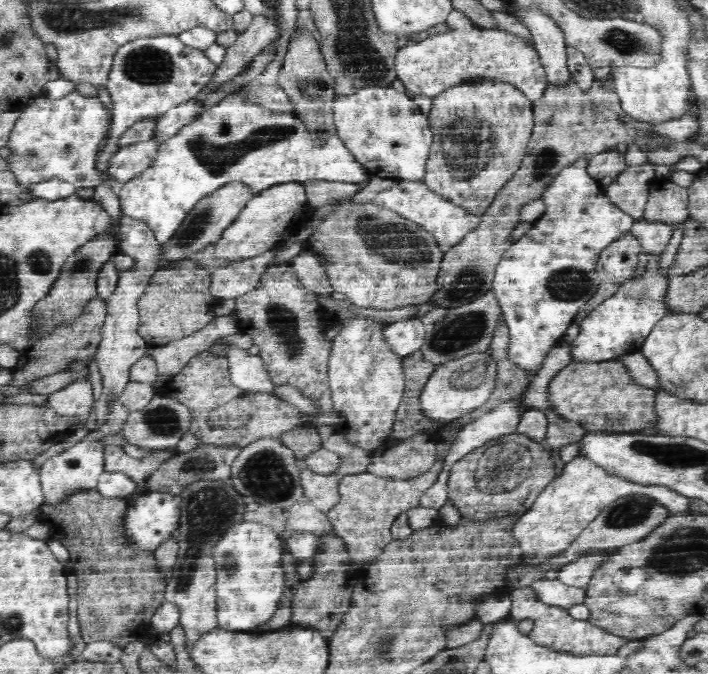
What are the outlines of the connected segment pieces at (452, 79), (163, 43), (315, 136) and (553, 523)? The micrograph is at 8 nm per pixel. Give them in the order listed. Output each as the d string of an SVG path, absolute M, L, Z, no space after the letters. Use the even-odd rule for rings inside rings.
M454 9L447 16L446 30L432 34L418 42L409 41L399 48L395 60L397 77L408 93L433 98L438 92L470 77L490 75L514 83L533 101L548 91L549 82L537 51L502 30L479 27L462 11Z
M177 34L145 36L126 43L118 50L107 78L112 100L112 124L104 146L97 152L95 169L107 174L120 152L120 140L139 118L160 116L169 108L201 95L214 79L219 64L214 64L204 49L184 44Z
M254 80L254 81L252 81L252 82L250 82L250 83L248 83L248 84L246 84L246 86L242 86L242 88L240 88L240 89L238 89L238 90L236 90L236 91L234 91L234 92L231 92L231 93L230 93L230 94L227 94L227 95L226 95L226 96L223 96L223 97L222 97L222 98L221 98L221 99L220 99L220 100L217 100L217 101L216 101L216 102L215 102L215 103L214 103L214 106L210 106L210 108L203 108L203 109L202 109L202 110L201 110L201 113L200 113L200 114L199 114L199 115L198 115L198 116L197 116L197 117L196 117L196 120L193 120L193 121L192 121L192 122L190 122L190 123L188 123L188 124L185 124L185 125L184 125L184 126L183 126L183 127L182 127L182 128L181 128L181 129L178 129L178 132L175 132L175 133L174 133L174 136L171 136L171 137L170 137L170 138L168 138L168 139L166 139L166 144L164 144L164 148L162 148L162 150L160 150L160 154L158 154L158 158L156 158L156 163L155 163L155 164L154 164L154 165L153 165L153 166L152 166L152 168L150 168L150 169L148 169L148 170L146 170L146 172L144 172L144 174L142 174L142 175L141 175L141 176L140 176L140 177L139 177L139 178L138 178L138 179L135 179L135 180L132 180L132 181L129 181L129 182L128 182L128 183L126 183L126 184L125 184L125 186L124 186L124 187L122 187L122 189L121 189L121 190L120 190L120 194L119 194L119 198L120 198L120 201L121 201L121 210L122 210L122 213L123 213L123 215L128 215L128 216L131 216L131 217L132 217L132 218L135 218L135 219L138 219L138 220L143 220L143 222L144 222L144 223L146 223L146 224L147 224L147 226L148 226L148 227L149 227L149 228L150 228L150 231L152 231L152 233L153 233L153 234L154 234L154 235L155 235L155 238L156 238L156 241L157 241L157 242L158 242L158 243L159 243L159 244L160 244L160 243L162 243L162 242L166 242L166 240L170 240L170 238L172 238L172 236L173 236L173 235L174 235L174 232L176 232L176 230L178 230L178 229L179 229L179 227L180 227L180 226L181 226L181 224L182 224L182 223L183 223L183 220L184 220L184 219L185 219L185 218L186 218L186 216L188 216L188 215L189 215L189 213L190 213L190 212L191 212L191 211L193 211L193 209L194 209L194 208L195 208L195 207L196 207L196 206L197 206L197 205L198 205L198 204L199 204L199 203L200 203L200 202L201 202L201 201L204 201L204 200L206 200L206 198L208 198L208 197L210 197L210 196L211 196L211 195L214 195L214 194L215 194L215 193L218 193L218 192L219 192L219 191L220 191L220 190L222 190L222 188L226 188L226 187L230 187L230 186L231 186L231 185L242 185L242 187L244 187L244 188L246 188L246 191L248 191L248 193L250 193L250 195L260 195L260 194L261 194L261 193L262 193L262 192L265 192L265 191L268 191L268 190L269 190L269 188L272 188L272 187L278 187L278 186L279 186L279 185L282 185L282 184L285 184L285 183L302 183L302 184L304 184L304 183L306 183L306 182L322 182L322 181L329 181L329 182L342 182L342 183L356 183L356 184L360 184L360 185L364 185L364 183L365 183L365 182L366 182L366 181L367 181L367 180L368 180L368 179L369 179L369 178L370 178L370 176L369 176L369 174L368 174L368 172L367 172L367 170L366 170L366 169L364 169L364 168L363 168L363 167L362 167L362 166L361 166L361 165L360 165L360 164L359 164L359 163L356 163L356 160L354 160L354 157L353 157L353 156L352 156L352 155L351 155L351 154L350 154L350 151L349 151L349 150L348 150L348 149L347 149L347 148L346 148L346 146L344 146L344 143L343 143L343 142L342 142L342 141L341 141L341 140L340 140L340 139L339 139L339 136L338 136L338 135L336 135L336 134L329 134L329 133L328 133L328 132L327 132L327 130L324 130L324 129L318 129L318 127L308 127L308 123L306 123L306 121L304 121L304 119L300 119L300 117L298 117L298 115L296 115L296 112L293 112L293 111L276 111L276 109L270 109L270 107L266 107L266 105L262 105L262 103L260 103L260 101L254 101L254 99L252 99L252 93L250 93L250 91L248 91L248 89L246 89L246 88L248 88L248 85L257 85L257 84L258 84L258 83L257 83L257 82L256 82L256 81L255 81L255 80Z
M581 452L563 464L560 472L556 473L542 492L538 493L531 507L516 518L509 535L521 548L522 557L528 561L541 561L548 555L566 548L571 540L574 540L574 537L613 500L636 495L647 496L672 513L688 510L689 498L678 492L678 489L664 484L640 483L620 473L606 471L604 465L596 463L588 453Z

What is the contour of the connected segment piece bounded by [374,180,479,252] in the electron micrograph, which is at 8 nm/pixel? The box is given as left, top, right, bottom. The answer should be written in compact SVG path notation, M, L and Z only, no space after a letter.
M397 180L396 184L378 190L374 203L384 212L388 209L394 210L397 214L421 224L427 232L434 234L444 252L458 244L479 223L478 215L458 204L453 204L452 200L442 197L441 194L434 193L423 181Z

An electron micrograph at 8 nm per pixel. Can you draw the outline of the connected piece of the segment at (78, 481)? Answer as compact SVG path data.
M119 402L114 404L114 410L112 410L112 418L110 422L102 428L102 430L90 431L89 434L81 440L80 443L52 456L50 459L46 459L39 471L39 479L42 489L43 504L47 508L64 508L68 506L70 498L78 492L88 492L94 490L97 487L100 475L104 473L103 469L103 453L102 448L98 442L100 436L106 436L114 434L118 429L122 430L122 424L124 424L125 418L129 412Z

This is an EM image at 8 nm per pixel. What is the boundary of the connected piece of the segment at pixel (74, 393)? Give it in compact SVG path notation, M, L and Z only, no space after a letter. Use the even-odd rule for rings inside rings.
M89 380L74 382L48 395L47 404L59 418L67 418L74 424L74 428L86 428L88 420L92 416L94 403L94 390Z

